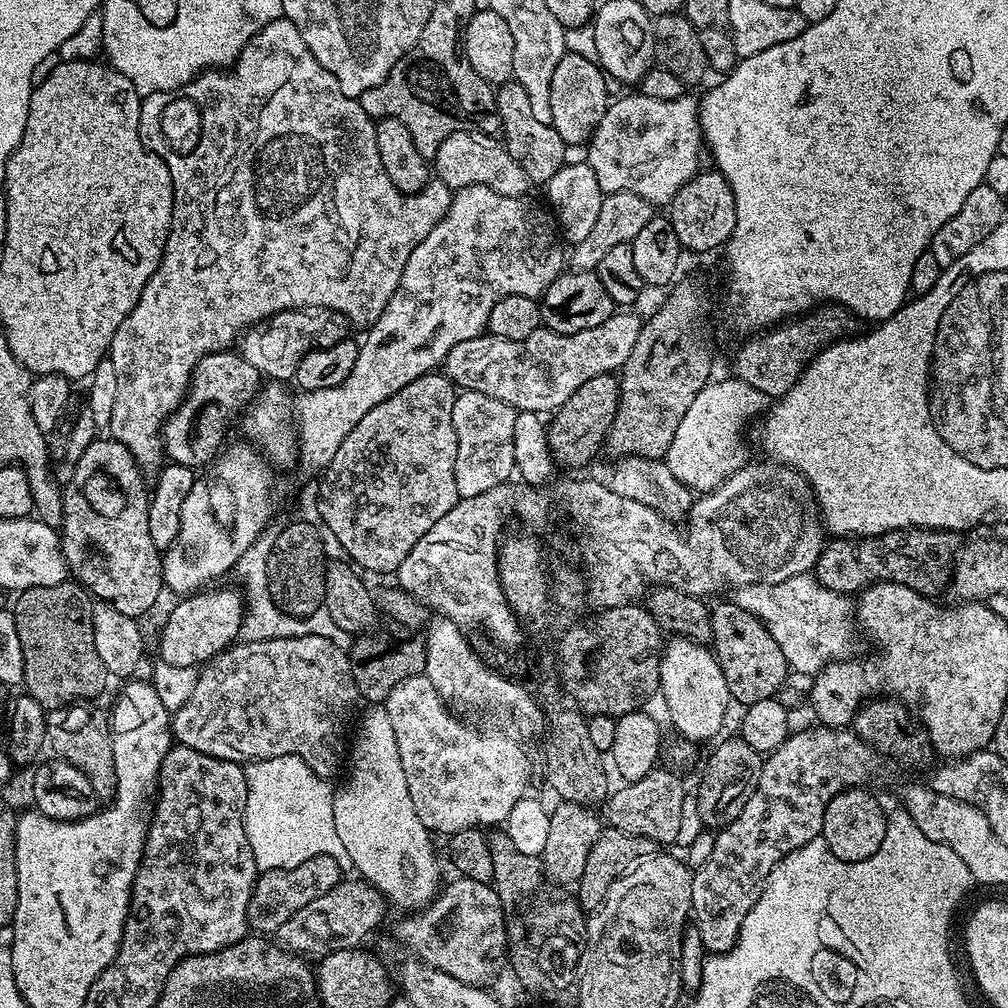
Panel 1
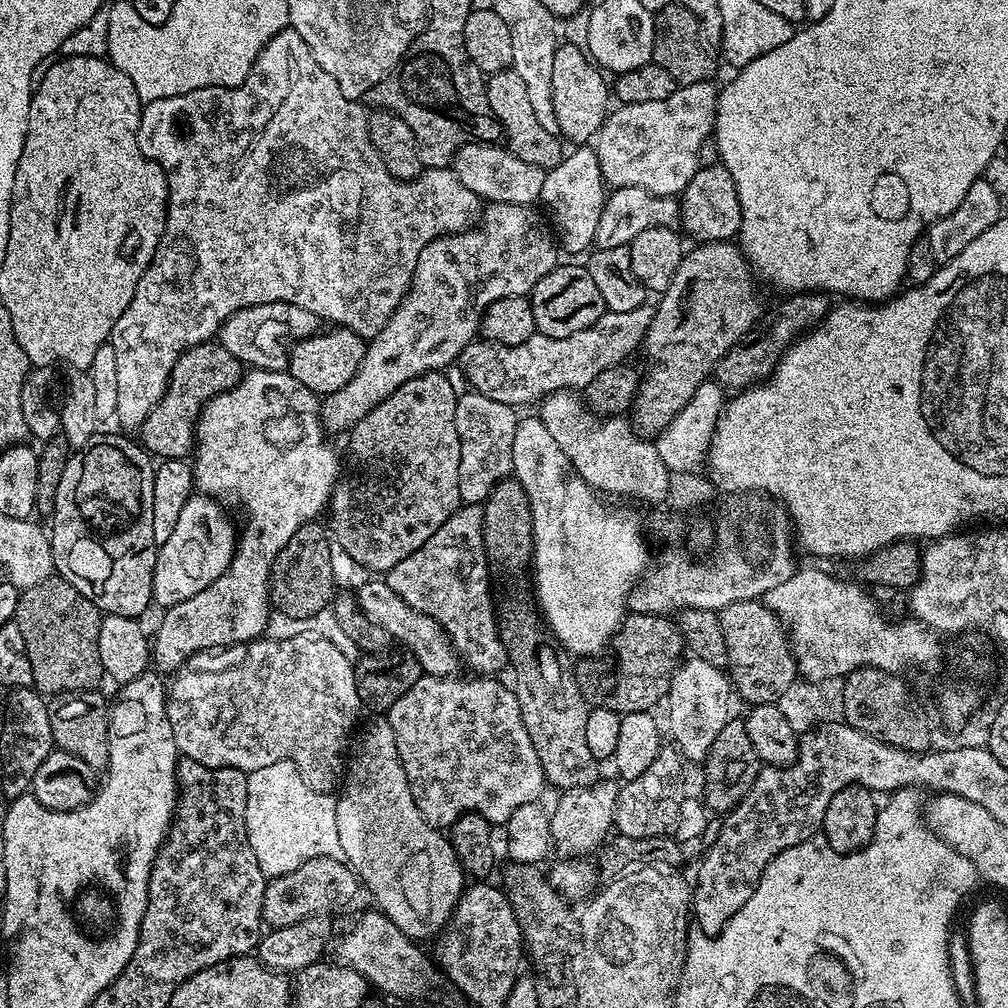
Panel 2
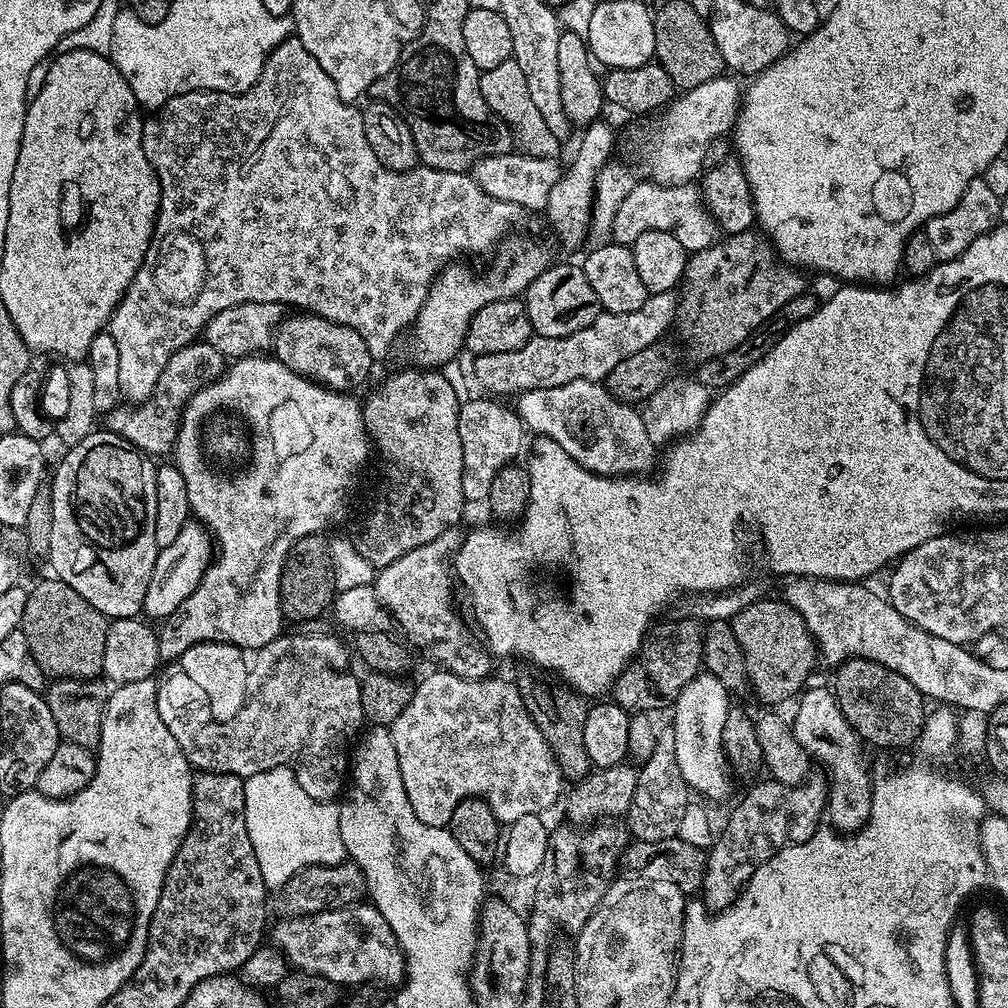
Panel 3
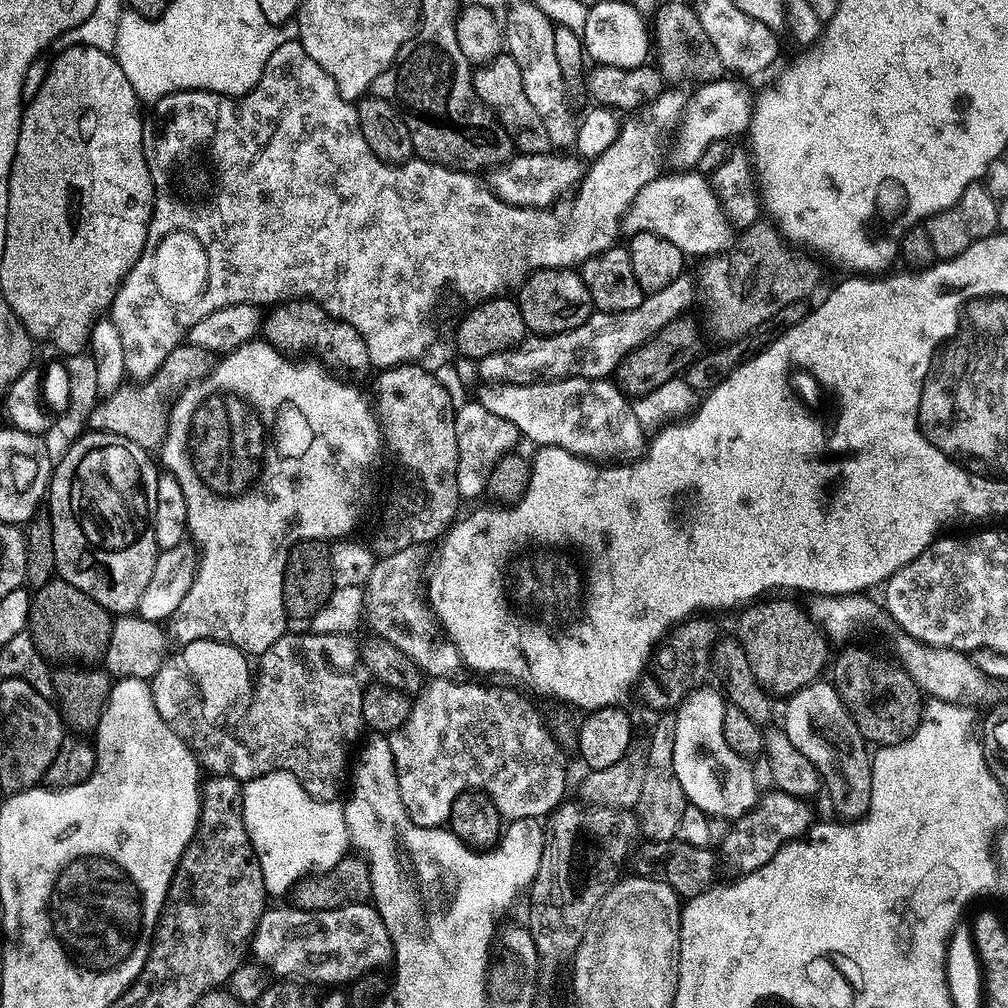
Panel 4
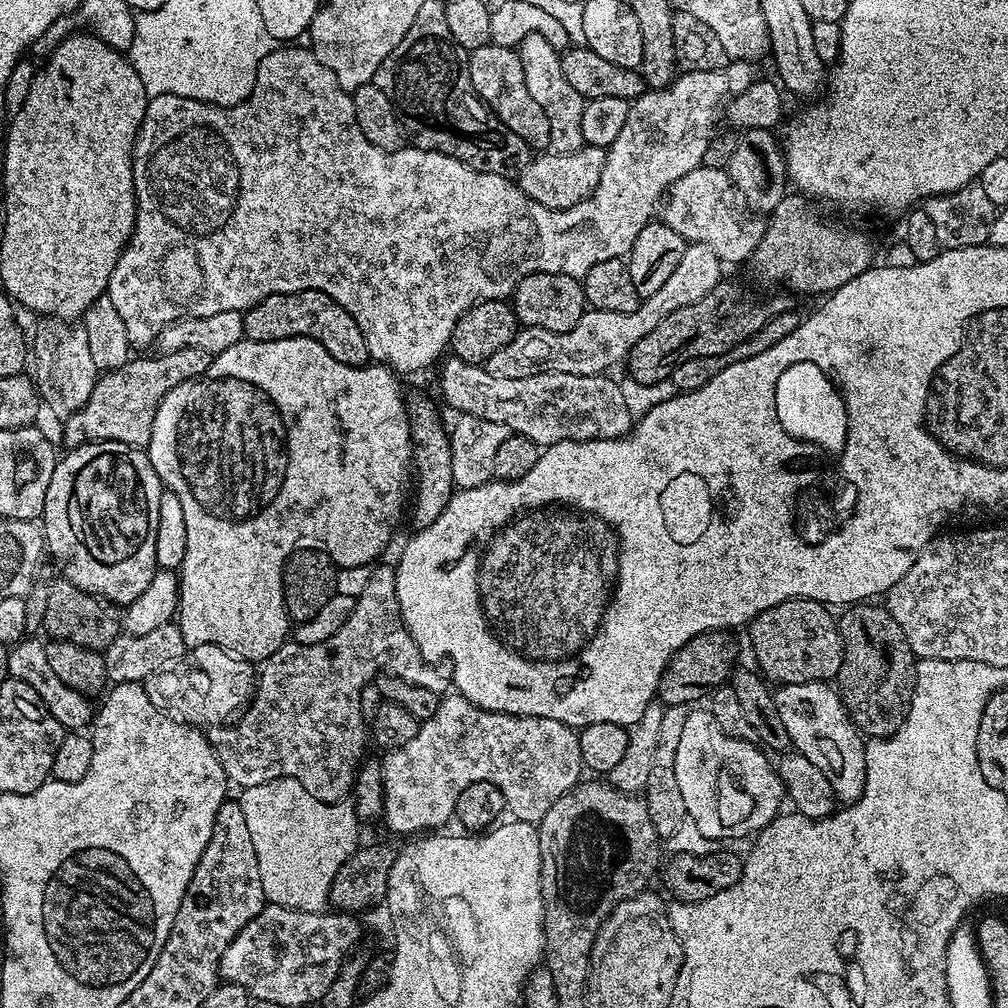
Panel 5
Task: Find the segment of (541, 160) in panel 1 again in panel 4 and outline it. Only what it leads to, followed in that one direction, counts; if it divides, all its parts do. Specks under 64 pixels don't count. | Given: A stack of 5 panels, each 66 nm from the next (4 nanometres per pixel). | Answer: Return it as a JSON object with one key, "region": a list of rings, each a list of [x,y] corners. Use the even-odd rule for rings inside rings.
{"region":[[[501,54],[479,65],[472,73],[472,85],[476,96],[500,121],[506,134],[510,134],[512,147],[517,153],[529,156],[553,151],[550,138],[546,134],[546,125],[538,110],[534,110],[530,98],[526,98],[526,86],[522,86],[522,70],[518,70],[518,62],[514,62],[512,56]]]}

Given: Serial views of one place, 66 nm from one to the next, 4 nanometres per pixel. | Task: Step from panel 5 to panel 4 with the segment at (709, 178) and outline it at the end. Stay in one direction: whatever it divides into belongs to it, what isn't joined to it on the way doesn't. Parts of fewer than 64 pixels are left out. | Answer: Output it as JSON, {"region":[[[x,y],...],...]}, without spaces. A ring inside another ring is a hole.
{"region":[[[695,170],[684,171],[688,172],[676,172],[673,176],[661,174],[651,180],[628,209],[623,227],[627,231],[629,228],[629,233],[632,234],[658,234],[658,238],[674,242],[674,246],[678,246],[678,250],[682,250],[688,258],[711,258],[727,253],[733,247],[731,244],[734,225],[716,197],[715,188],[707,175]]]}

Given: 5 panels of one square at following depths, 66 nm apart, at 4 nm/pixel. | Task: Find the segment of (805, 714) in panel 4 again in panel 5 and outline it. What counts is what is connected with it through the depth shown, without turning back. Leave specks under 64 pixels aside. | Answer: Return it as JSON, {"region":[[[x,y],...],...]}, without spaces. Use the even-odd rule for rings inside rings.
{"region":[[[825,681],[783,684],[773,691],[773,696],[776,709],[778,709],[778,716],[780,716],[782,724],[788,730],[793,749],[802,753],[804,757],[814,763],[814,766],[818,766],[822,774],[829,779],[837,801],[847,806],[860,798],[865,790],[866,760],[864,746],[866,742],[859,728],[849,718],[849,714],[835,687]]]}

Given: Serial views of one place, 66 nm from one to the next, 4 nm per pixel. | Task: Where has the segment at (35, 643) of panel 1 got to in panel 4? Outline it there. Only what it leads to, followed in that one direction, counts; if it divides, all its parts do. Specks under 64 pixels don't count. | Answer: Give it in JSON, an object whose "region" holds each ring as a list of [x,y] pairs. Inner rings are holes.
{"region":[[[53,578],[32,596],[27,631],[32,633],[38,650],[49,661],[92,666],[103,661],[106,646],[110,646],[113,619],[113,613],[98,606],[94,598],[82,594],[82,590],[70,586],[70,582]]]}

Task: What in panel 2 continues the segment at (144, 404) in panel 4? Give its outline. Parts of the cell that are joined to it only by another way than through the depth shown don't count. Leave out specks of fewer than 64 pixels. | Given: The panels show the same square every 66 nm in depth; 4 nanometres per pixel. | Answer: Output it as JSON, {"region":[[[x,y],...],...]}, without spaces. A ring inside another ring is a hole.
{"region":[[[219,342],[188,348],[174,364],[164,397],[150,410],[146,422],[140,424],[139,443],[156,458],[183,460],[191,457],[196,446],[196,419],[200,416],[201,408],[218,394],[233,388],[241,375],[240,360]]]}

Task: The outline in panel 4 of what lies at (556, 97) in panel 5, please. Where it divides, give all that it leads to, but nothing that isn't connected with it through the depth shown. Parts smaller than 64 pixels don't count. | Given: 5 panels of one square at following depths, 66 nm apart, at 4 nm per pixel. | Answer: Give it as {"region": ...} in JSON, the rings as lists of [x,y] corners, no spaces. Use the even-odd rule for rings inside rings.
{"region":[[[535,3],[516,4],[508,12],[512,29],[506,32],[507,55],[518,62],[522,70],[522,86],[526,86],[526,98],[534,105],[534,110],[546,125],[546,134],[553,149],[568,150],[573,147],[578,134],[578,116],[572,113],[572,104],[568,101],[568,84],[561,66],[558,66],[557,53],[554,50],[554,25]]]}

